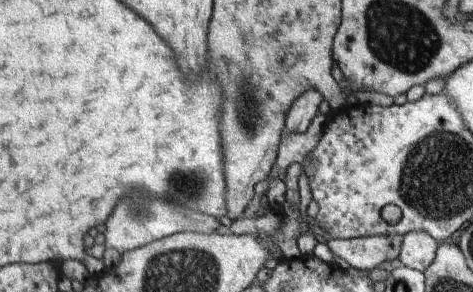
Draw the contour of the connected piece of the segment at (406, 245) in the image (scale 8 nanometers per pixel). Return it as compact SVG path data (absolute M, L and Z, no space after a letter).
M412 231L405 235L400 259L404 266L424 272L436 259L439 243L424 231Z

